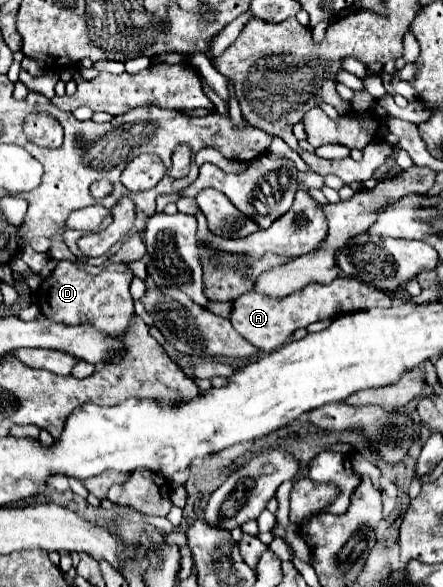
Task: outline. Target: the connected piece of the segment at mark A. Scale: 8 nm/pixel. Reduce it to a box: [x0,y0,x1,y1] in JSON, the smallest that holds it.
[229,278,391,352]

